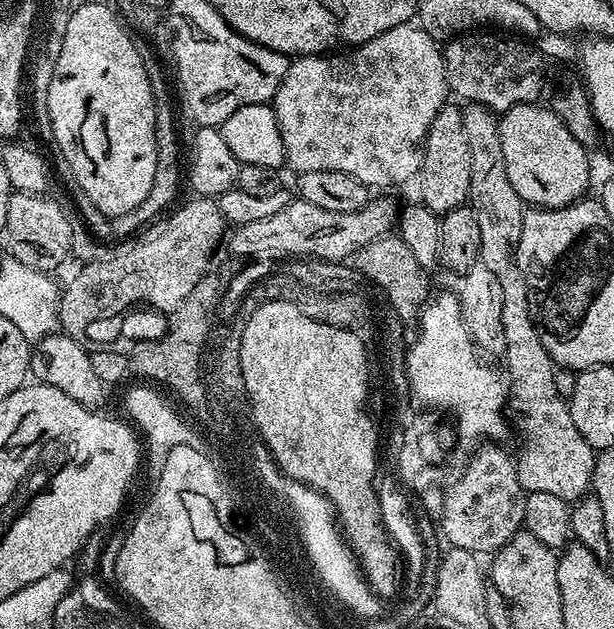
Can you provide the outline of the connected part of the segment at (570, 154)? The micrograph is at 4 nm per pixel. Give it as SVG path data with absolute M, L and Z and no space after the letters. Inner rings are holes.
M541 103L517 104L512 106L508 111L498 116L498 129L500 130L500 147L504 150L504 170L508 170L508 182L512 182L512 190L522 199L523 205L533 206L535 208L567 208L570 204L575 204L578 200L587 195L586 187L590 184L590 160L586 157L588 148L582 145L568 132L564 122L554 112L553 107L546 106L541 108Z

